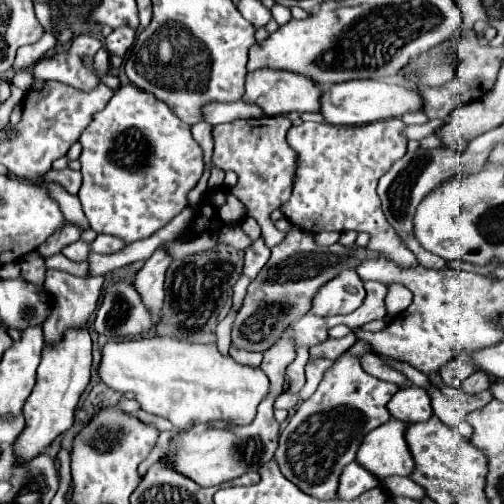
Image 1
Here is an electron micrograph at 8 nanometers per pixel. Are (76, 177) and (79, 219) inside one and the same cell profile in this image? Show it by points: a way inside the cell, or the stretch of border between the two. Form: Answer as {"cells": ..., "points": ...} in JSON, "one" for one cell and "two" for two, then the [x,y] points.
{"cells":"two","points":[[43,183],[59,184],[60,186],[62,186],[62,188],[64,188],[64,190],[66,190],[66,192],[69,192],[73,195],[77,195]]}

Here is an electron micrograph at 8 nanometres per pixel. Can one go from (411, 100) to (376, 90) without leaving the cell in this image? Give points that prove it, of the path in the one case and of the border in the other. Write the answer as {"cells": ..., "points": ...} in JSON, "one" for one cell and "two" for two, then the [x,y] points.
{"cells":"one","points":[[394,91]]}

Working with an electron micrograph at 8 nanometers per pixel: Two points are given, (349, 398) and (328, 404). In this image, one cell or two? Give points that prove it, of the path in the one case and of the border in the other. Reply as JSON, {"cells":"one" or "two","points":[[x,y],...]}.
{"cells":"one","points":[[338,399]]}

